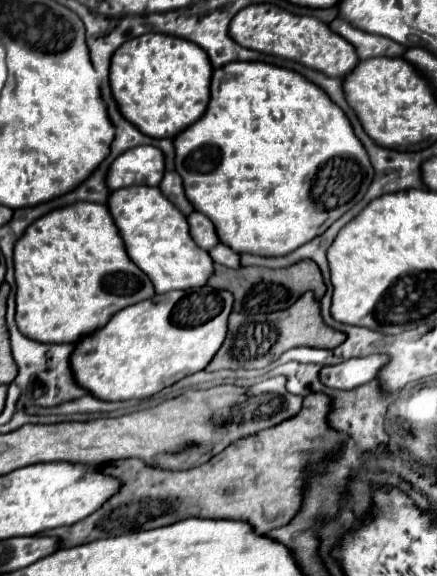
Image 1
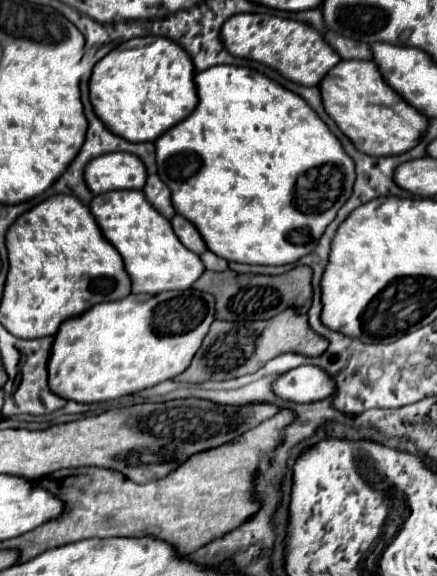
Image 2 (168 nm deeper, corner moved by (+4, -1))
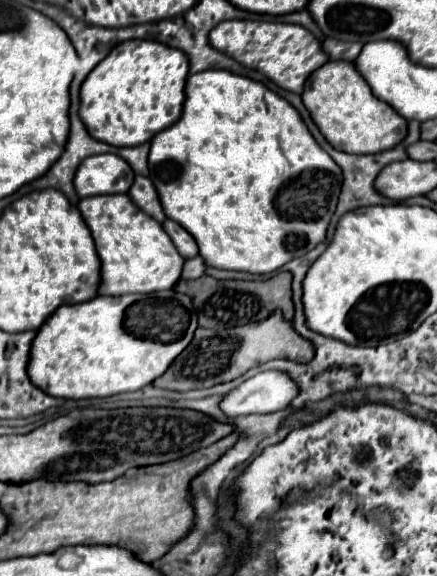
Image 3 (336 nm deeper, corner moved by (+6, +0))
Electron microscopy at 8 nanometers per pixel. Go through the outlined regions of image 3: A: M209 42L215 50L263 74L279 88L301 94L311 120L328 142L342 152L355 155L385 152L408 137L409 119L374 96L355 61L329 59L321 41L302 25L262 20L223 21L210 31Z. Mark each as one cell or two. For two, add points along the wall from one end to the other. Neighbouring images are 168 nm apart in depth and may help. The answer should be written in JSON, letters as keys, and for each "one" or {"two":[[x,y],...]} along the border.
{"A":{"two":[[328,58],[305,80],[301,95]]}}

